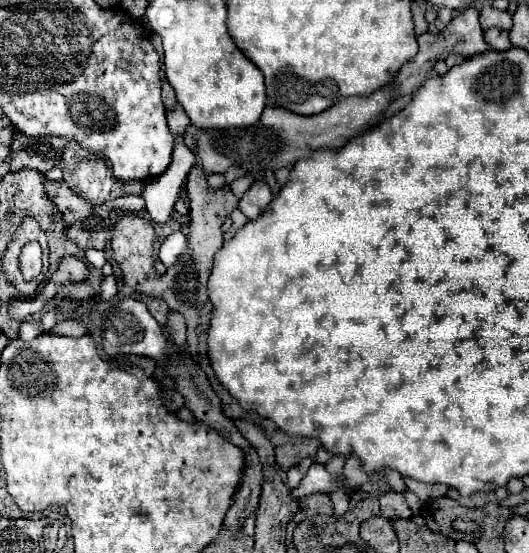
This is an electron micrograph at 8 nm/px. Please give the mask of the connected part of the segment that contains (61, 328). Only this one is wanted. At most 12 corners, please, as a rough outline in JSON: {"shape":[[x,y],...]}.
{"shape":[[78,319],[58,323],[52,333],[80,337],[88,333]]}

